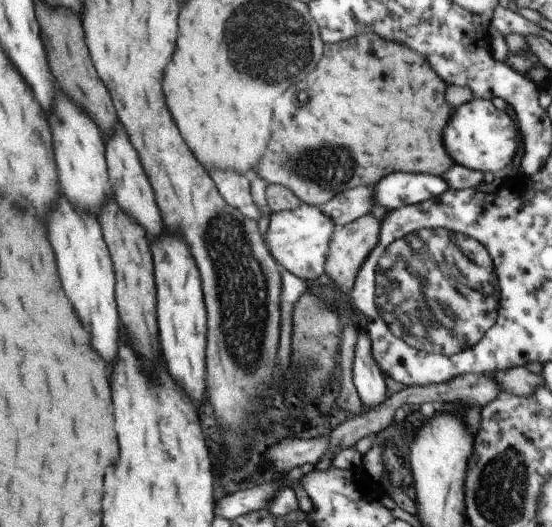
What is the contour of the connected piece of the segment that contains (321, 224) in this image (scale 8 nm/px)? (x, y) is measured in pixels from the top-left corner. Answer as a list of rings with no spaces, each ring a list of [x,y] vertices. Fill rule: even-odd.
[[[301,203],[291,211],[270,213],[265,241],[280,267],[298,278],[317,282],[325,280],[325,258],[334,230],[336,230],[336,226],[333,221],[325,213],[322,213],[319,207]]]

